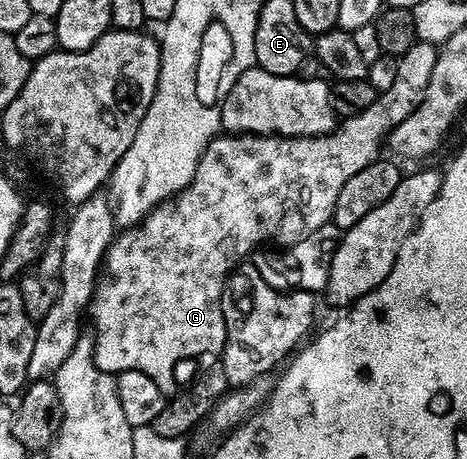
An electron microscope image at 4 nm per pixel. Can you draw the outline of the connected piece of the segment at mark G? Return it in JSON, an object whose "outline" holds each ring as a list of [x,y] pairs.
{"outline":[[[424,40],[416,42],[405,50],[403,56],[398,57],[397,76],[393,81],[393,86],[389,90],[376,95],[373,106],[368,106],[366,110],[361,110],[361,114],[346,117],[342,121],[341,127],[334,132],[326,132],[324,136],[252,136],[250,134],[219,134],[214,140],[207,144],[207,150],[199,160],[199,165],[195,171],[195,176],[191,180],[191,185],[183,189],[178,196],[172,196],[164,204],[159,204],[150,214],[137,225],[128,227],[120,231],[111,242],[107,255],[101,265],[101,279],[96,283],[95,295],[91,298],[89,305],[89,320],[95,323],[93,335],[95,337],[95,361],[101,370],[112,374],[124,374],[127,371],[140,371],[147,374],[149,378],[157,384],[161,394],[166,398],[175,395],[177,383],[175,384],[175,371],[179,368],[182,360],[191,360],[194,356],[211,356],[222,353],[223,345],[229,340],[229,320],[223,317],[223,283],[227,280],[227,275],[254,250],[258,244],[263,244],[279,228],[279,223],[287,216],[287,211],[294,206],[298,200],[311,200],[311,224],[318,226],[320,224],[332,223],[335,214],[335,203],[337,194],[341,194],[341,186],[353,178],[360,170],[365,170],[374,160],[380,159],[381,152],[379,147],[384,147],[385,141],[390,137],[391,131],[417,106],[423,101],[425,88],[429,86],[429,78],[433,75],[434,63],[437,62],[439,48],[434,44]]]}

